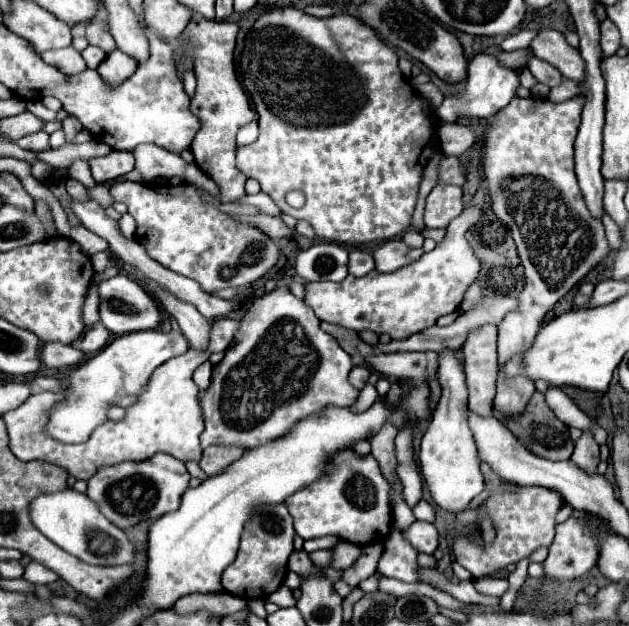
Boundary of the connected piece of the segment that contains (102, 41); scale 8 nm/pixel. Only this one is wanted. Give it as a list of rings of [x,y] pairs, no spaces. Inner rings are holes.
[[[97,17],[95,21],[91,21],[91,25],[87,25],[87,41],[89,45],[95,45],[99,49],[103,49],[105,53],[111,53],[113,49],[117,49],[115,39],[109,33],[109,23],[103,17]]]

